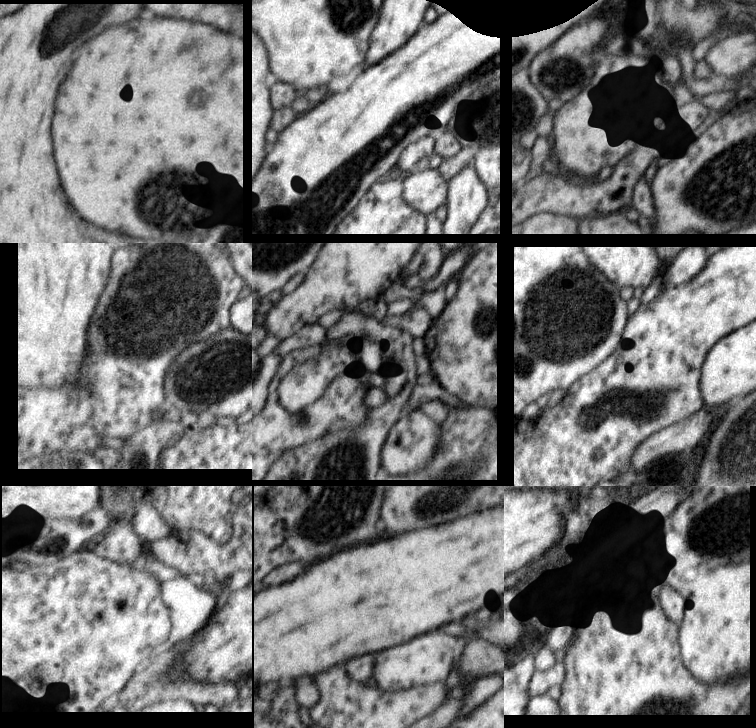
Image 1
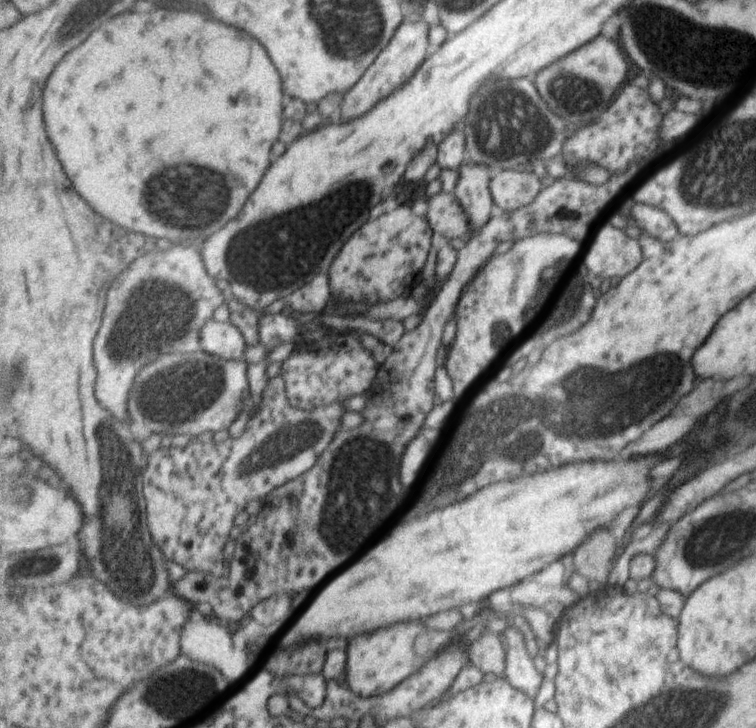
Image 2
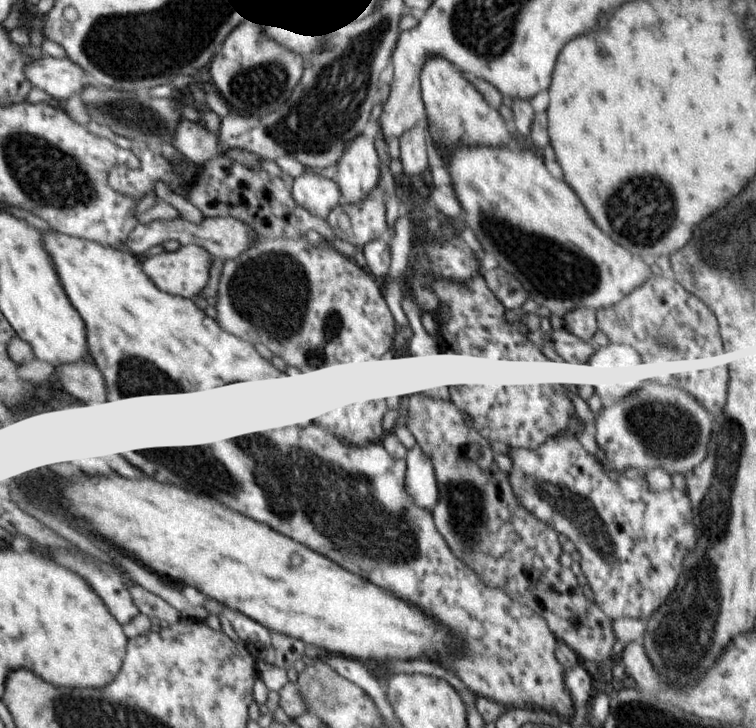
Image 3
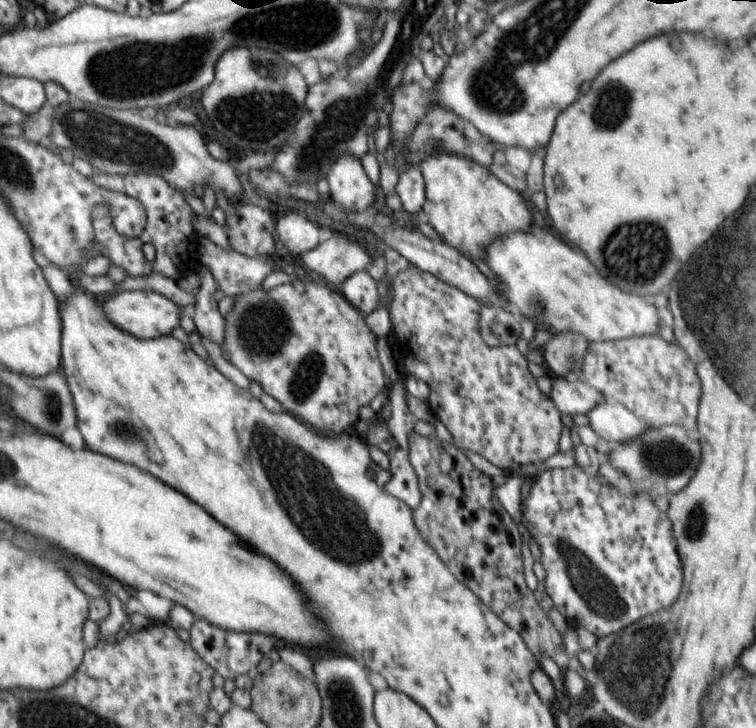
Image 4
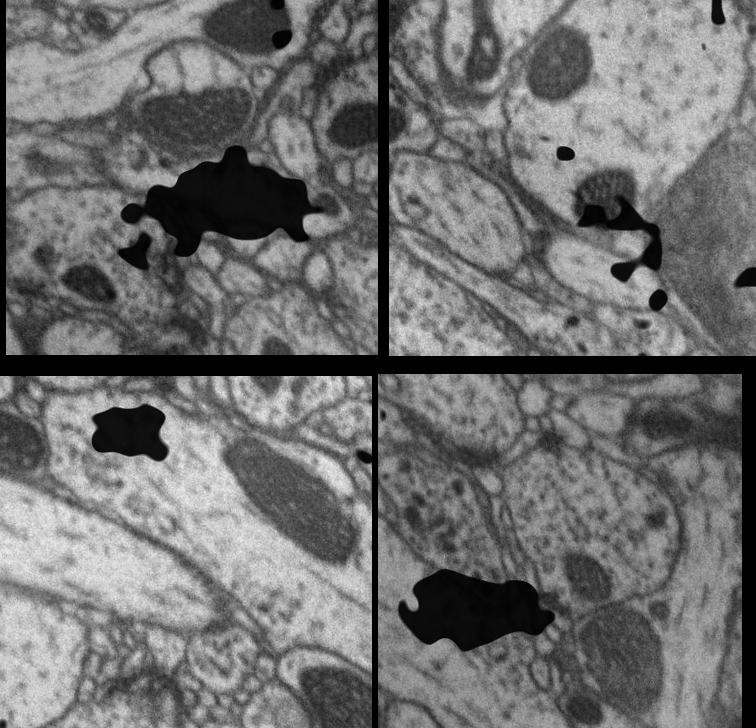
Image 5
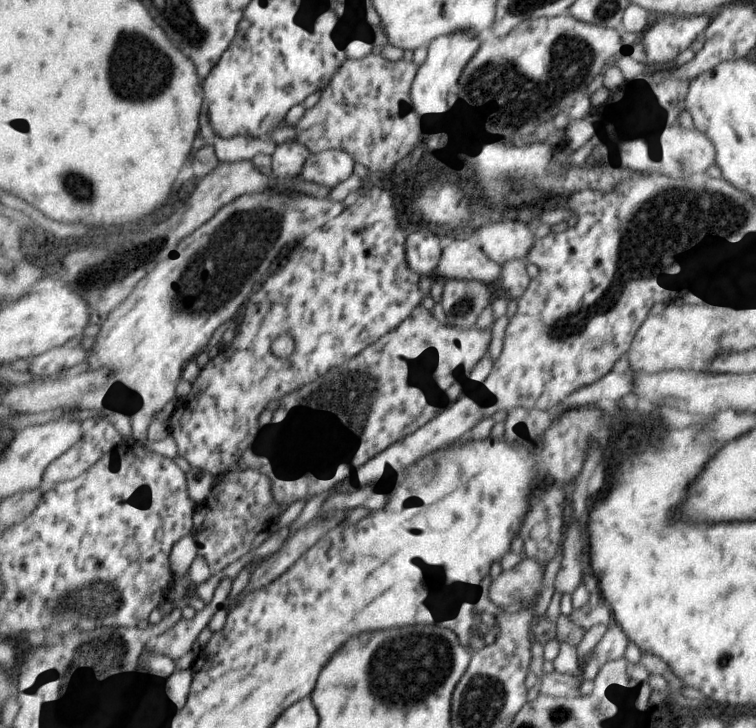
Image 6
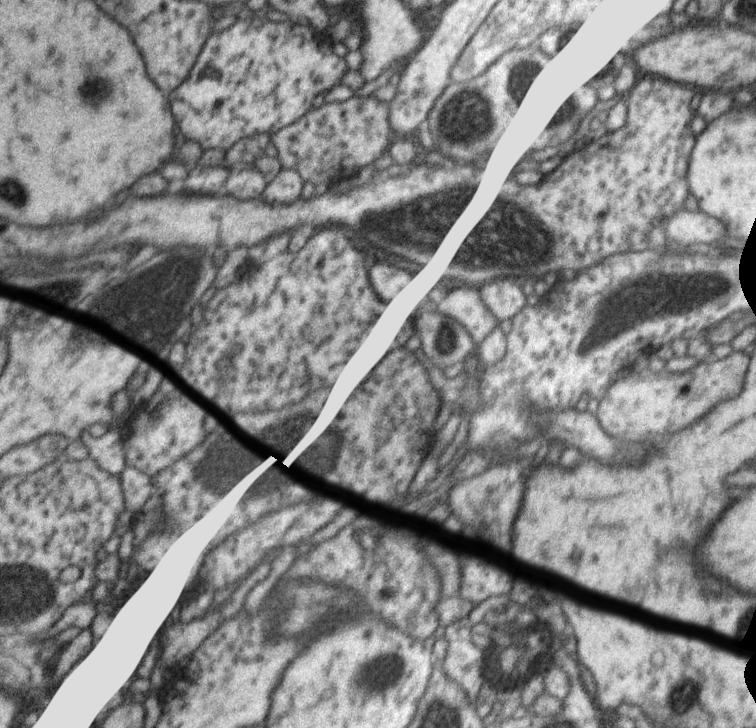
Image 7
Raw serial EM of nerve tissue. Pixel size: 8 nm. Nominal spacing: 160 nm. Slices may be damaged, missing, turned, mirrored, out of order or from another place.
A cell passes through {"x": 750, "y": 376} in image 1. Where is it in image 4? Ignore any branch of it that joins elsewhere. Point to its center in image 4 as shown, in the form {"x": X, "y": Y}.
{"x": 18, "y": 314}

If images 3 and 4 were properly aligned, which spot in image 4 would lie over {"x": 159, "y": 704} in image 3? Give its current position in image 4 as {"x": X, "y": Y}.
{"x": 119, "y": 709}

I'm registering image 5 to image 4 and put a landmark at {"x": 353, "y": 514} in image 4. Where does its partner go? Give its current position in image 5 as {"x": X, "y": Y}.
{"x": 331, "y": 523}

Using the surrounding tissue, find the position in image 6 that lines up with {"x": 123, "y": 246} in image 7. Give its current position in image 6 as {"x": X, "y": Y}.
{"x": 171, "y": 217}

